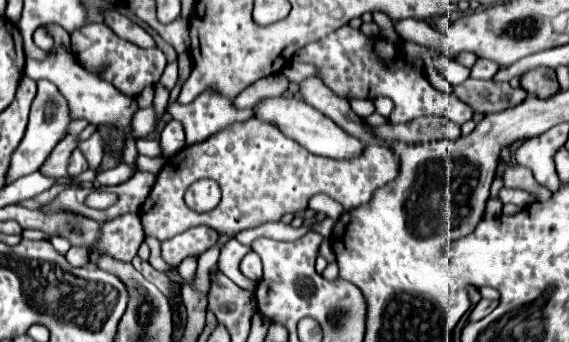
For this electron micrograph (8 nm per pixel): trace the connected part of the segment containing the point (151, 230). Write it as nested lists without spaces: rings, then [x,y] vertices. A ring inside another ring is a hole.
[[[250,118],[246,122],[234,122],[232,126],[222,130],[220,134],[214,134],[212,138],[208,138],[200,144],[184,146],[184,150],[180,150],[172,158],[168,158],[166,166],[162,168],[162,172],[156,178],[152,192],[148,194],[144,206],[140,208],[140,218],[142,218],[142,226],[144,226],[146,236],[156,236],[158,240],[172,238],[172,236],[176,236],[192,226],[202,226],[202,224],[214,228],[216,232],[222,232],[219,234],[217,244],[200,255],[198,259],[196,280],[192,286],[199,292],[208,292],[210,288],[209,271],[216,266],[221,248],[236,232],[260,226],[264,222],[280,220],[286,212],[296,214],[300,210],[306,210],[310,196],[320,194],[320,192],[336,198],[346,210],[368,204],[372,200],[372,194],[376,188],[386,186],[388,182],[398,178],[398,172],[400,172],[398,162],[400,162],[400,158],[396,156],[394,150],[390,150],[386,146],[376,146],[376,144],[366,146],[362,156],[356,160],[332,160],[332,158],[316,156],[316,154],[304,150],[298,142],[286,138],[276,126],[268,126],[266,122]],[[202,178],[210,178],[210,180],[218,182],[218,186],[222,190],[222,200],[214,210],[198,214],[184,204],[184,192],[190,184],[194,184],[196,180],[202,180]]]

